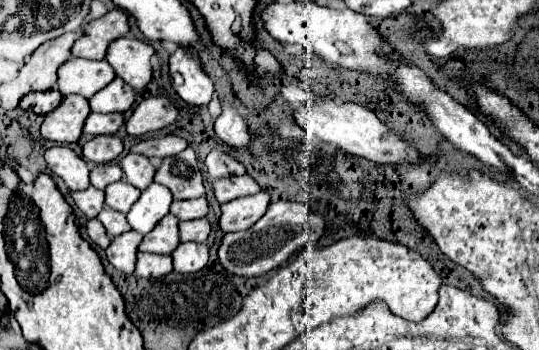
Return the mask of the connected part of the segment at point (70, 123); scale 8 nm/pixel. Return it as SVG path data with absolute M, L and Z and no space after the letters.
M69 95L55 111L45 115L41 135L59 143L75 143L83 133L83 123L89 113L91 109L85 97Z

